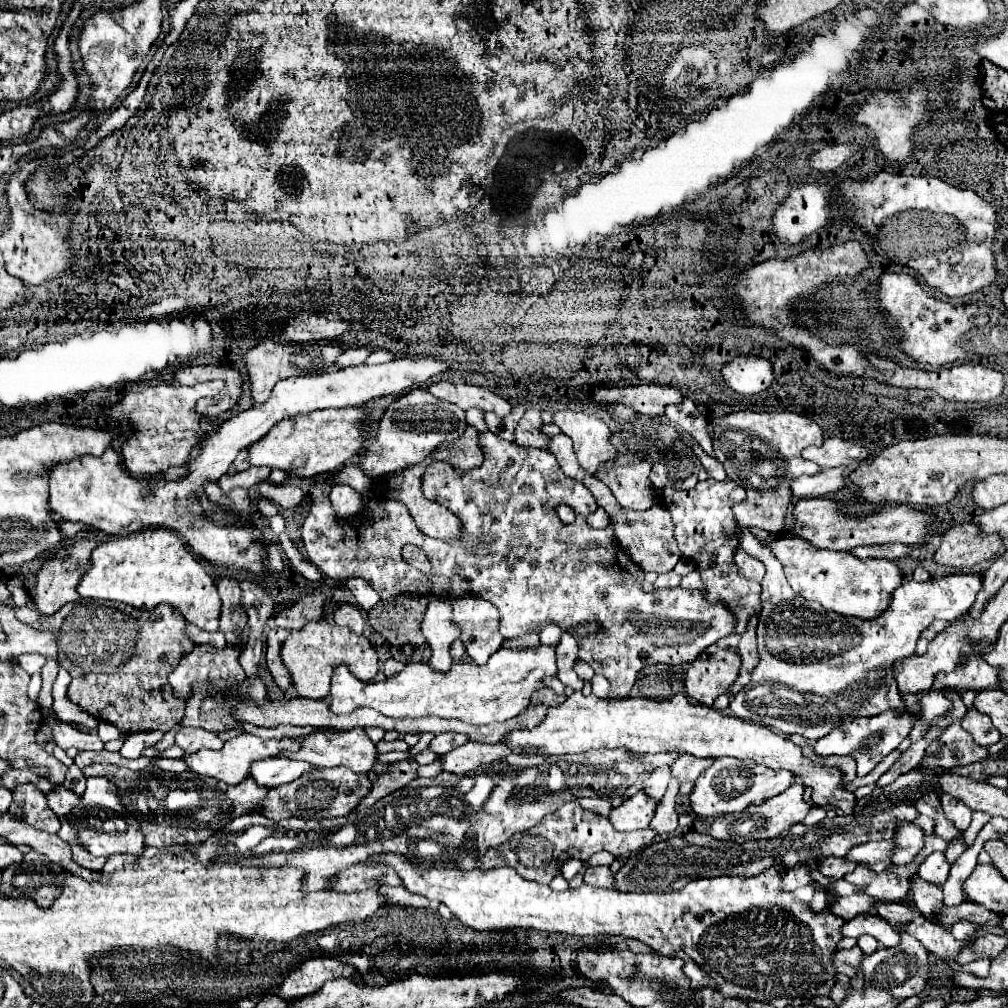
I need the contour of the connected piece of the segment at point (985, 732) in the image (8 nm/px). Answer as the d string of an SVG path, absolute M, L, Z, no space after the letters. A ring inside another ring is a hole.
M970 707L966 717L962 719L962 727L974 737L978 745L994 745L1000 741L1000 733L994 729L990 717L984 713L978 713L978 709Z

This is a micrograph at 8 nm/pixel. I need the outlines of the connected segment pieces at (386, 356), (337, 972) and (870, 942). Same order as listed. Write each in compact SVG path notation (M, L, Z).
M374 350L372 354L367 358L367 365L383 364L397 359L398 357L394 354L389 353L386 350Z
M312 957L294 971L288 971L282 985L278 987L278 995L282 995L282 999L286 1001L304 997L308 993L318 991L326 979L336 979L336 977L358 979L358 973L350 965L340 963L336 959Z
M863 935L859 937L857 944L862 952L867 955L872 954L878 949L878 941L870 935Z

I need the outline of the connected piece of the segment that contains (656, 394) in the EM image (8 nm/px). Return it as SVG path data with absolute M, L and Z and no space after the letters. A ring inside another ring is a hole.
M634 385L634 387L598 387L592 395L596 405L626 405L636 413L658 417L664 413L664 405L680 403L678 389L668 385Z

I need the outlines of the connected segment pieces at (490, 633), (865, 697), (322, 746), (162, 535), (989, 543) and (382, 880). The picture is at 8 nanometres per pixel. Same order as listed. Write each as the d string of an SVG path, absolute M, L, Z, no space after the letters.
M480 597L454 599L452 623L458 625L466 655L476 665L484 665L504 641L498 633L498 609Z
M740 528L738 539L739 547L758 557L764 563L766 571L762 579L762 611L758 617L760 663L752 671L748 687L742 687L742 691L736 697L732 697L730 711L740 719L776 727L780 733L786 735L800 733L802 737L812 741L828 735L834 727L848 723L852 717L872 717L886 709L902 707L904 703L894 681L896 659L906 659L916 653L920 633L934 619L956 621L958 617L962 617L962 613L966 613L972 607L976 593L982 587L980 575L972 573L946 575L942 579L926 583L906 581L894 591L894 597L890 599L890 609L886 609L886 613L882 613L878 621L838 617L838 613L830 613L828 609L822 609L822 605L794 595L792 587L786 581L782 565L778 565L778 559L747 528Z
M352 729L346 733L332 733L332 731L314 731L310 735L302 735L302 737L294 737L300 743L298 751L290 751L290 753L282 753L282 757L288 759L300 759L306 761L314 767L348 767L354 769L354 773L368 773L368 771L376 771L376 773L386 773L388 767L386 765L378 765L376 763L376 745L366 737L364 729Z
M146 529L130 537L100 543L92 551L92 567L82 577L78 593L90 599L122 601L138 611L150 611L160 603L168 603L180 609L188 623L204 631L218 631L220 623L222 601L214 579L184 541L166 529Z
M964 523L952 527L942 535L942 543L934 553L934 561L958 571L970 571L978 563L994 559L1000 547L1002 539L998 535L980 537L974 523Z
M366 863L352 865L346 871L340 871L336 877L330 879L326 891L338 891L338 893L356 893L364 889L372 889L376 885L400 885L398 875L394 875L394 869L376 865L370 867Z

